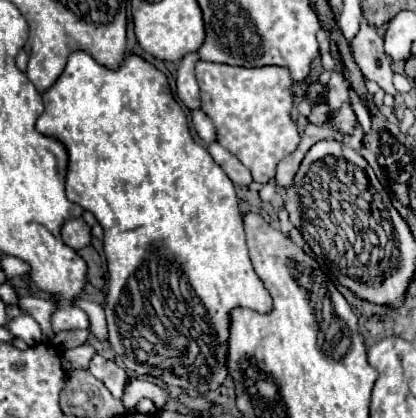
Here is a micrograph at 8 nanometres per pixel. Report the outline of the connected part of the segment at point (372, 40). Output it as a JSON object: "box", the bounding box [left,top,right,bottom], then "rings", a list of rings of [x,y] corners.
{"box":[350,23,398,95],"rings":[[[362,23],[360,33],[354,37],[350,47],[364,79],[376,81],[386,93],[396,95],[398,91],[392,85],[394,73],[390,69],[390,57],[384,53],[382,37],[376,33],[376,29],[370,27],[368,23]]]}

